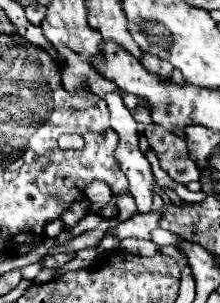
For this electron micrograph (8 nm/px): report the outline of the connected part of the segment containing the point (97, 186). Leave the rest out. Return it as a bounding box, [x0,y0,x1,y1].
[84,180,112,212]

